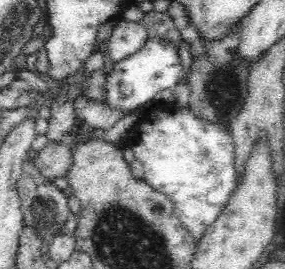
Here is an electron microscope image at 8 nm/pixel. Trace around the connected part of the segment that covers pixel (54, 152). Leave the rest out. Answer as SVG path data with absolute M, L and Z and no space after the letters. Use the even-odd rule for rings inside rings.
M80 120L76 121L75 126L70 130L71 135L63 134L64 143L57 145L49 142L44 148L37 152L37 155L28 158L31 166L37 168L41 177L47 181L55 178L65 177L69 167L73 164L70 148L75 146L71 139L77 134Z

